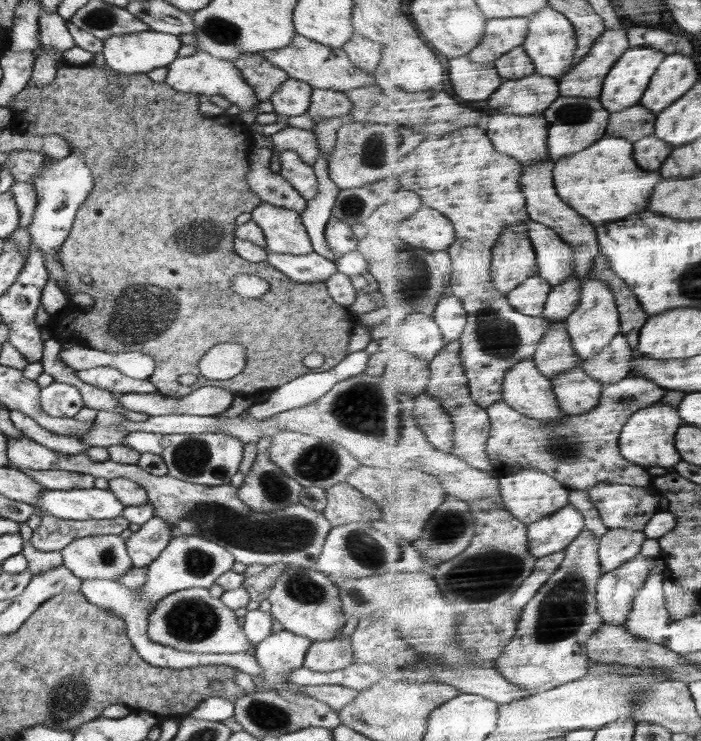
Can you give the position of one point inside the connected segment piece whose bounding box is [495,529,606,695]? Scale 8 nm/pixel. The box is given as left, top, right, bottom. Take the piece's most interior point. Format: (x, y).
(550, 649)

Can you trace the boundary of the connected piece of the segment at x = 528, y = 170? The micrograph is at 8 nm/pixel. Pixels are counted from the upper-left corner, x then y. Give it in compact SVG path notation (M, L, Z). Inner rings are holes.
M549 155L549 159L543 160L541 164L526 166L520 184L528 197L527 203L531 220L555 228L556 232L560 233L560 236L567 241L568 245L574 247L574 251L576 251L575 276L585 280L593 272L596 257L601 252L599 232L594 222L590 222L590 219L578 214L574 208L570 208L568 202L564 202L558 196L558 190L556 190L556 184L554 184L556 164L557 162L554 162L554 159Z

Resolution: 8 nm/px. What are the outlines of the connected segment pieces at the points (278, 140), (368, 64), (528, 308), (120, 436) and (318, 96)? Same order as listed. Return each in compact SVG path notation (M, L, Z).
M289 126L284 128L284 130L280 130L280 132L276 132L274 135L260 136L270 140L274 152L292 150L309 166L314 167L319 157L318 143L316 143L315 135L312 132L308 132L308 130Z
M354 33L342 49L357 69L366 71L371 76L382 58L382 47L380 43Z
M536 274L508 294L510 303L528 316L543 316L554 285Z
M110 409L97 411L95 425L91 431L76 436L92 447L108 449L109 446L121 444L126 438L127 432L119 429L119 422L125 418L113 413Z
M313 87L307 114L314 122L330 118L348 119L352 106L345 93Z

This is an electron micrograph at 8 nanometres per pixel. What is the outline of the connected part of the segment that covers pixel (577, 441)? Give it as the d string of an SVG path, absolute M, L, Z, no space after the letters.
M630 376L617 383L606 383L604 387L602 402L592 412L586 414L567 415L563 420L555 420L555 422L546 422L538 420L530 416L526 416L518 409L513 408L505 401L492 405L487 411L490 413L493 422L493 431L487 453L492 457L496 476L510 476L523 470L537 468L554 476L564 486L572 490L590 490L600 483L616 483L621 485L639 486L649 488L653 491L653 495L657 495L661 499L661 510L666 511L670 508L670 500L662 496L659 490L654 488L654 477L648 468L640 464L636 464L628 460L622 450L619 448L620 440L623 436L624 427L627 426L630 419L638 410L648 408L656 402L660 402L666 396L666 390L660 384L654 384L652 380L646 378L638 378L638 376Z

